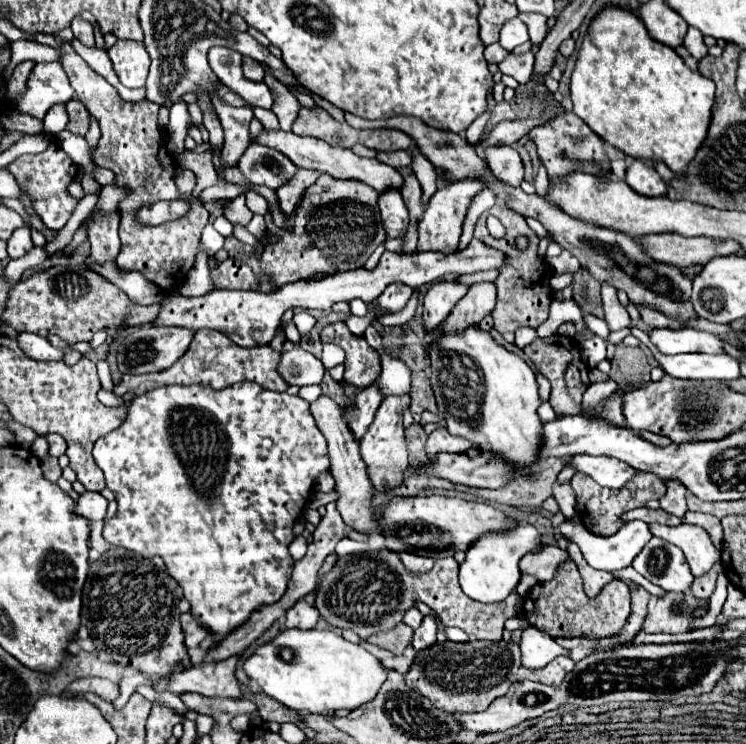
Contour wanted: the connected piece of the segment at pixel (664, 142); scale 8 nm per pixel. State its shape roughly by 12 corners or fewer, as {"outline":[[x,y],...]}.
{"outline":[[606,7],[572,73],[574,113],[682,175],[716,85]]}

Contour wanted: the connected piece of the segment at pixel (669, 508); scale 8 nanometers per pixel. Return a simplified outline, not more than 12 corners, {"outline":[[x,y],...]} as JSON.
{"outline":[[666,483],[668,493],[660,499],[660,509],[684,517],[686,489]]}

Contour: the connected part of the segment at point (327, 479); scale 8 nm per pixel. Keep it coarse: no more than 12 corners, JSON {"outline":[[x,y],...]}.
{"outline":[[330,471],[323,472],[315,484],[316,491],[328,493],[335,489]]}

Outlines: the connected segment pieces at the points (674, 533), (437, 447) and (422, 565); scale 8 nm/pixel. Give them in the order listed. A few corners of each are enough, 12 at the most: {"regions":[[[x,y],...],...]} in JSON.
{"regions":[[[698,525],[666,527],[650,533],[684,551],[694,577],[720,561],[720,551]],[[440,427],[426,441],[428,459],[438,453],[464,453],[466,439],[454,439]],[[412,553],[400,555],[410,571],[430,571],[434,561]]]}

